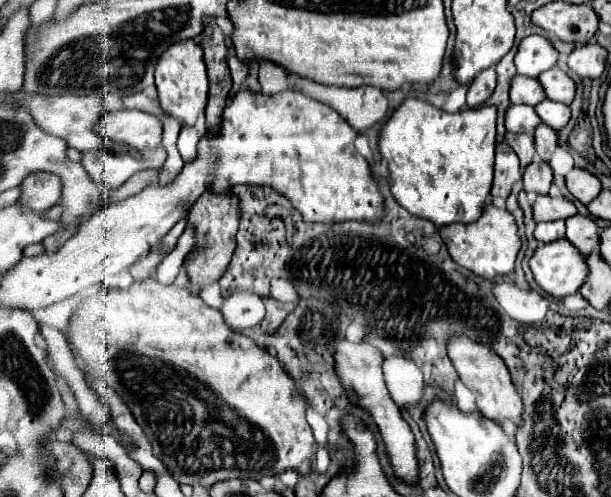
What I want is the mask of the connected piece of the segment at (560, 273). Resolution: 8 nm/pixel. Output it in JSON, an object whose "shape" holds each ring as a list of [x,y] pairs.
{"shape":[[[565,238],[539,246],[529,264],[535,282],[555,298],[575,294],[587,278],[587,258]]]}

